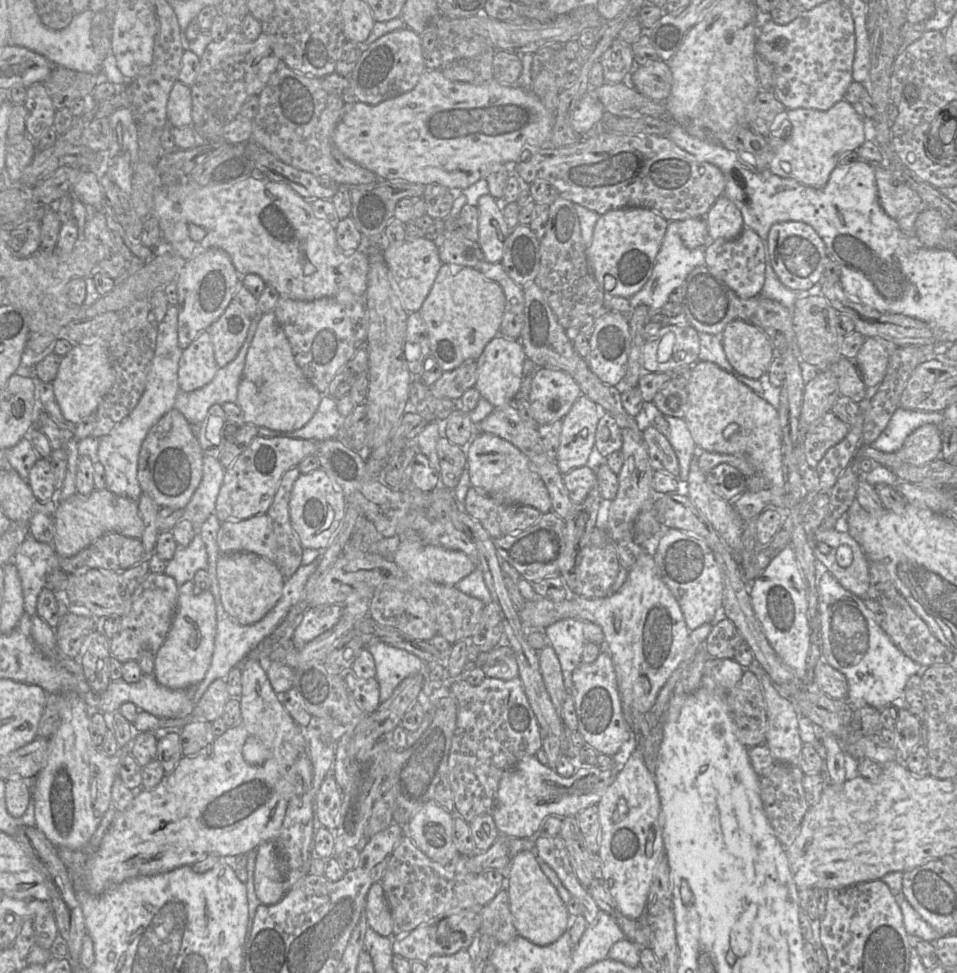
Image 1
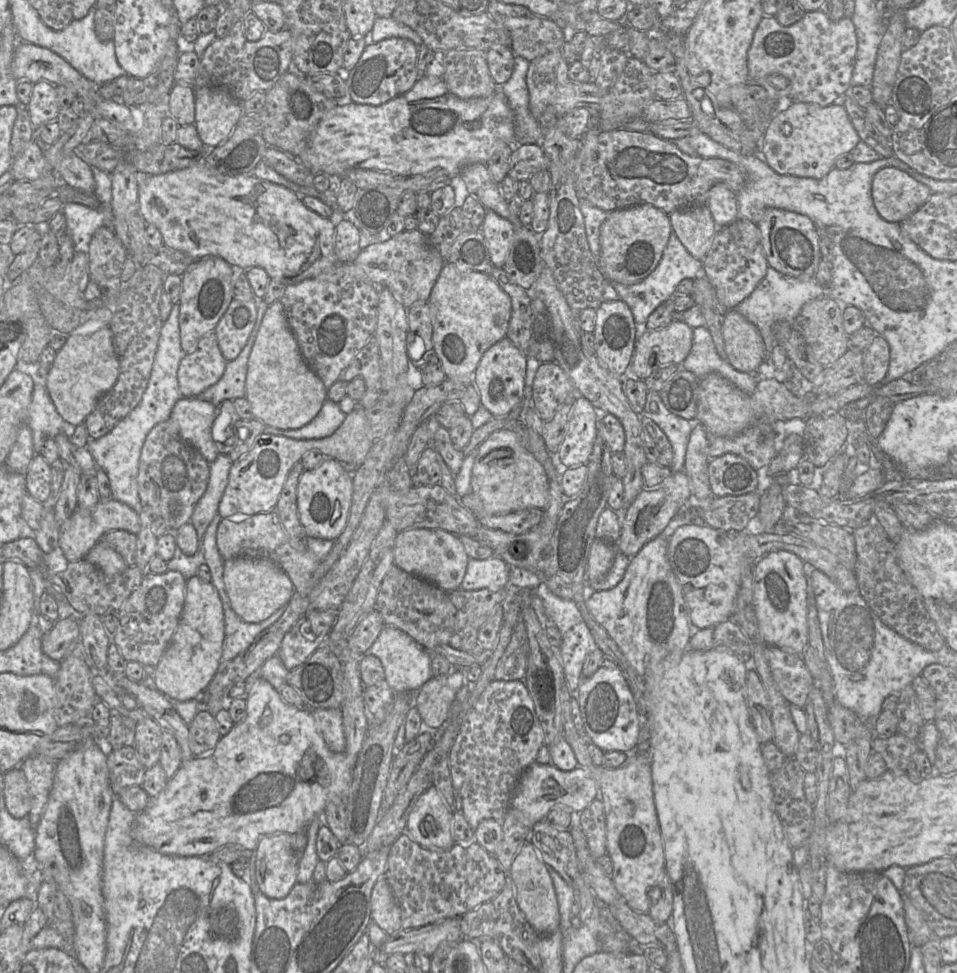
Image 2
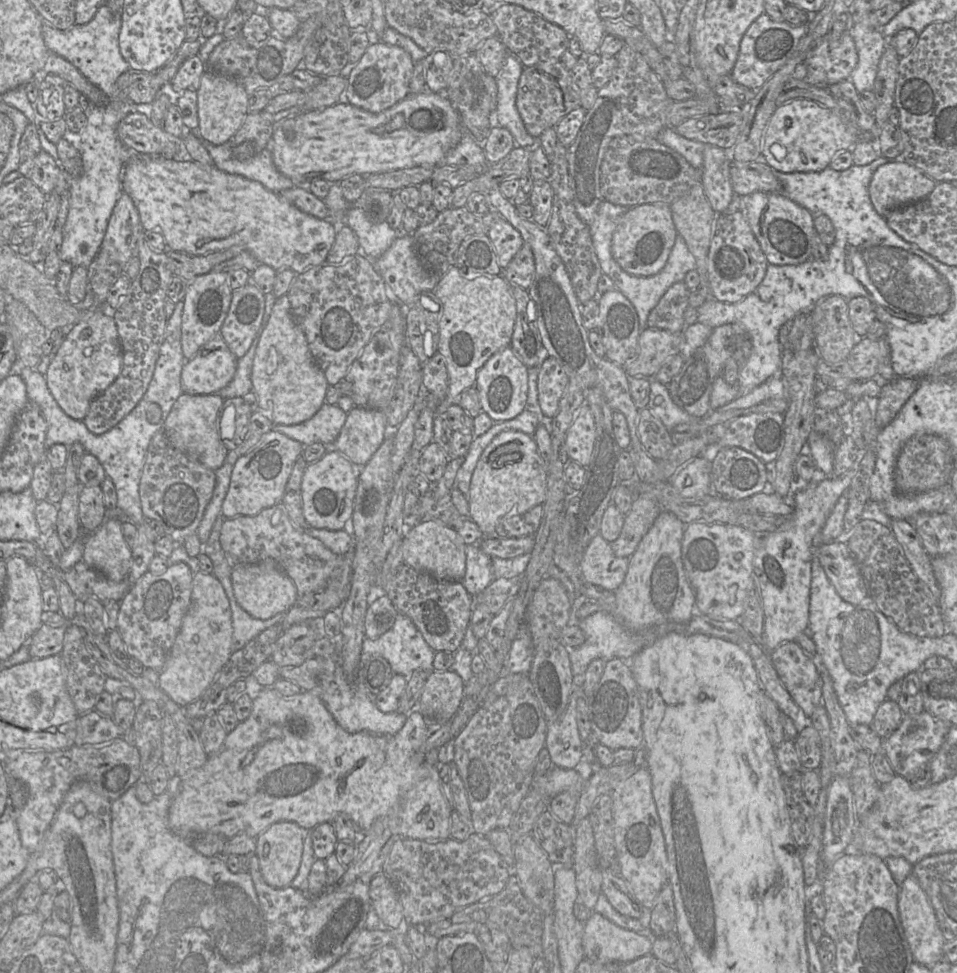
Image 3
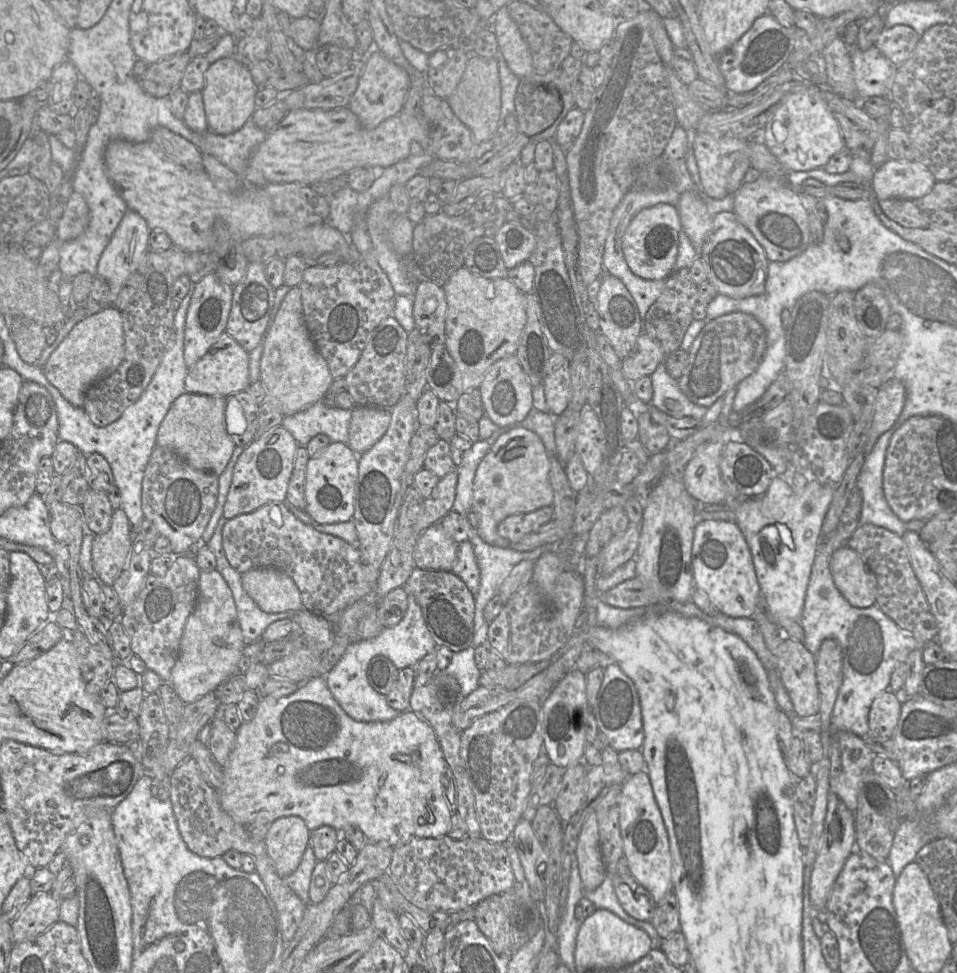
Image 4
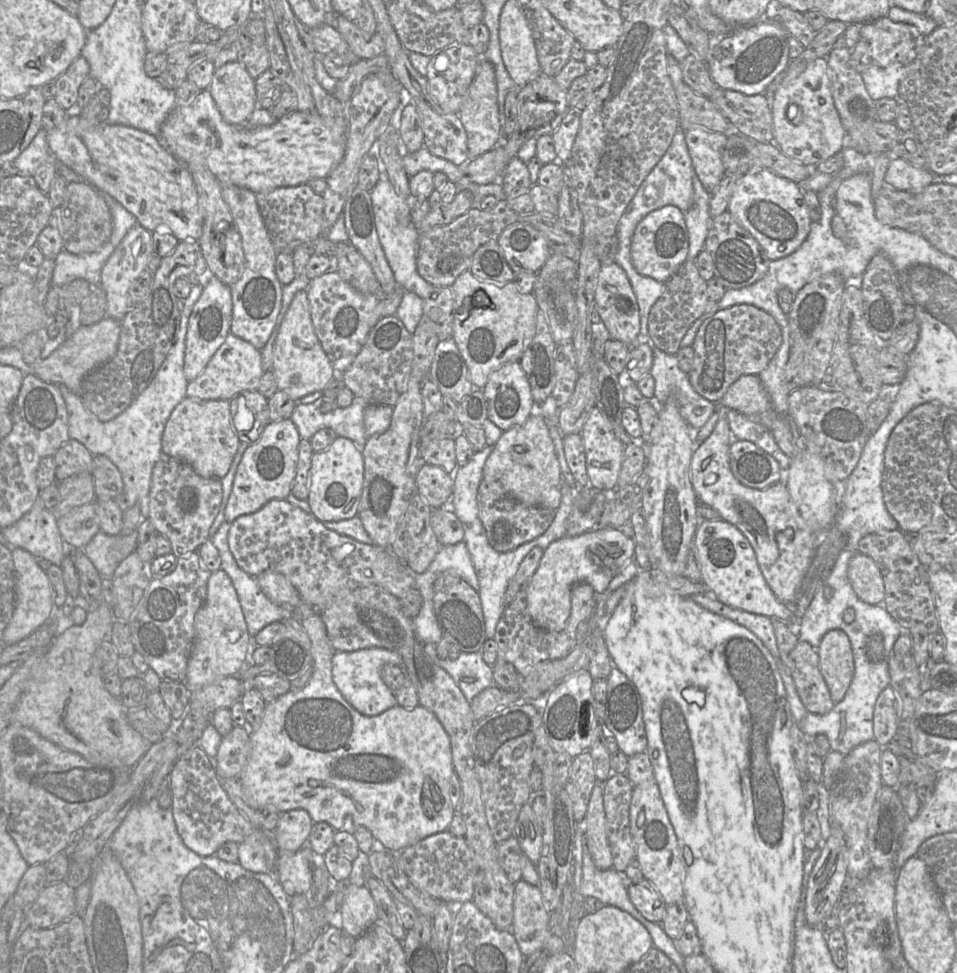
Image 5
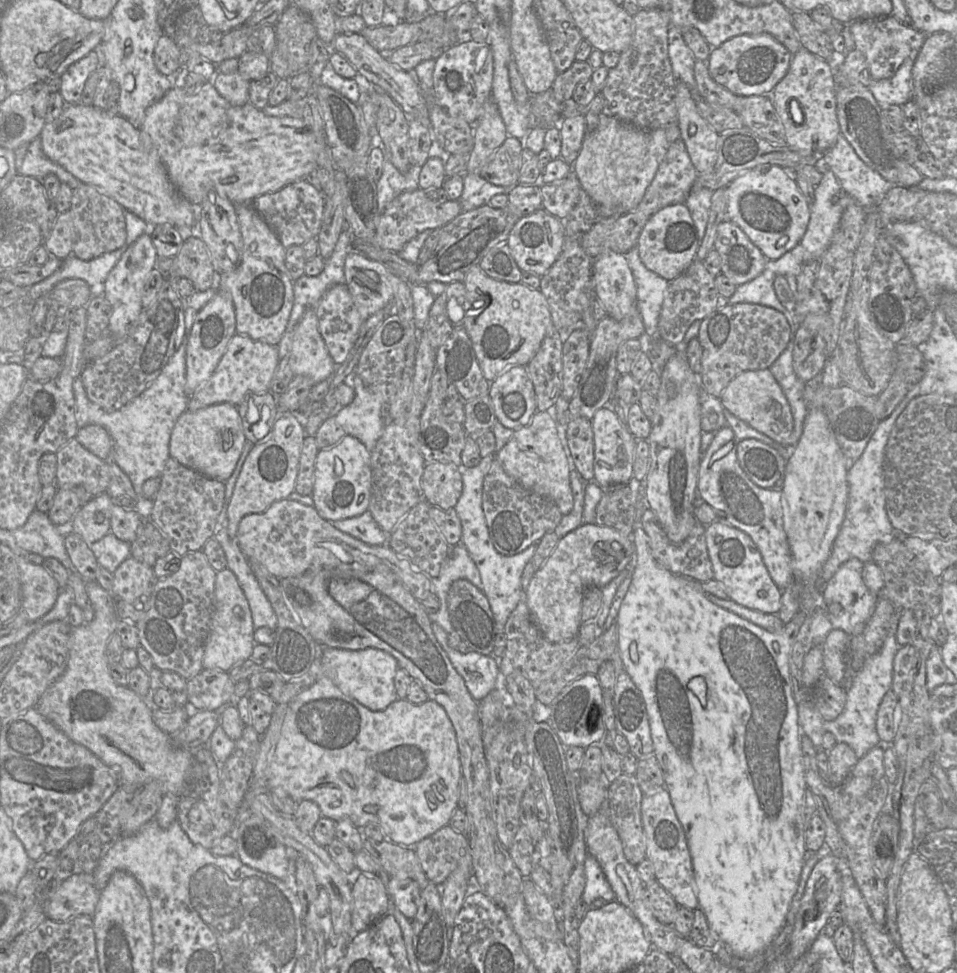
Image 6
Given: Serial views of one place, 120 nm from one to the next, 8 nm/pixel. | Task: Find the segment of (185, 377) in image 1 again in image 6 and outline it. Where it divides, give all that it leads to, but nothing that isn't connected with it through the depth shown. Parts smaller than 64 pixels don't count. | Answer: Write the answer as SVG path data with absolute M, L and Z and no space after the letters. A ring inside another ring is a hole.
M234 334L212 375L190 395L187 410L195 412L224 402L237 406L247 394L270 392L270 383L279 361L277 345Z

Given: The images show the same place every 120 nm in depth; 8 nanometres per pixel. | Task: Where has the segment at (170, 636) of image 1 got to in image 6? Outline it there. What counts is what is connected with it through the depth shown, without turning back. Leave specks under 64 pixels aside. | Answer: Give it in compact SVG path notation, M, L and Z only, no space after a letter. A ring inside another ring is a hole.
M225 568L216 573L213 614L202 658L203 669L229 672L235 665L250 659L255 645L254 626L247 599L234 573Z

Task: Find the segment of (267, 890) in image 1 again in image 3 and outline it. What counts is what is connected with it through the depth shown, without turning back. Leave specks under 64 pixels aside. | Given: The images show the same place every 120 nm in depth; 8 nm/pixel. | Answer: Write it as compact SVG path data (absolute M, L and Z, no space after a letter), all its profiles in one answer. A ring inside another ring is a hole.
M290 821L274 823L257 837L255 854L268 885L291 885L300 868L304 838L305 830Z

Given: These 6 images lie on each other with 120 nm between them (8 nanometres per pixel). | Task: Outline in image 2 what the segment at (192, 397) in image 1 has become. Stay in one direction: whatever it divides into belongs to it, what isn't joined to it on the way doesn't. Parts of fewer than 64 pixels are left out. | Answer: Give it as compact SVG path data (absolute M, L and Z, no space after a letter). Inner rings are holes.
M263 298L254 299L257 305L257 319L245 347L236 359L227 362L225 371L220 380L197 396L216 407L224 400L235 400L245 397L249 355L264 314L268 308L268 304Z

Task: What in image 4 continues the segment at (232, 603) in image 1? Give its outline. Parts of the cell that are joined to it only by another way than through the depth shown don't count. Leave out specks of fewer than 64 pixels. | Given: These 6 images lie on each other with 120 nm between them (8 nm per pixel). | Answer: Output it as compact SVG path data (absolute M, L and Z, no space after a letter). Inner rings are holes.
M257 567L241 574L244 591L267 613L298 612L301 595L285 572L273 567Z

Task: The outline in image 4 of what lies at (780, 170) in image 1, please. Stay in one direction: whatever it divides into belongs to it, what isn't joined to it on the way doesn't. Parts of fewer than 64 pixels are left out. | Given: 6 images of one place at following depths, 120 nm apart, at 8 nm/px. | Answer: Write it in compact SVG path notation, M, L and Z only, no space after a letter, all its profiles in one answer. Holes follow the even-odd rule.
M807 83L796 85L787 94L765 125L761 139L785 171L823 168L829 159L845 148L839 124L821 98L821 90Z

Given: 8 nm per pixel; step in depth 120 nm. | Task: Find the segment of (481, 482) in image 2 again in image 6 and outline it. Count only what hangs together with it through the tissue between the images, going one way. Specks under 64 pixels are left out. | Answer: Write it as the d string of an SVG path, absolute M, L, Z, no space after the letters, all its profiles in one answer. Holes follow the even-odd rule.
M536 411L530 423L515 430L495 457L504 471L522 487L552 500L562 515L567 515L573 508L573 493L570 470L556 425L556 421L547 411Z

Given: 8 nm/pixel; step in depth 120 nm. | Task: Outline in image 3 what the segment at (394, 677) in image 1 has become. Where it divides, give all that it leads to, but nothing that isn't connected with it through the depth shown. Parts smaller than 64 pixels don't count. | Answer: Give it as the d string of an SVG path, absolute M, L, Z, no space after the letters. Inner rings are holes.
M398 613L393 626L376 639L364 638L361 650L361 663L372 656L382 656L387 660L394 674L407 678L417 670L432 672L435 651L427 644L422 634L413 624L411 619Z

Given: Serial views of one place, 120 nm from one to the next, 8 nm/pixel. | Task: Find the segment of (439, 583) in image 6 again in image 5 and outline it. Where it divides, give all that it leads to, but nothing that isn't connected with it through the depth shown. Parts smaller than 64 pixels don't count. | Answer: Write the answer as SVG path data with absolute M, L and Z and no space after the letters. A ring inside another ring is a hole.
M464 542L454 545L441 546L428 569L422 574L415 574L415 582L418 584L423 598L423 612L425 616L430 614L430 598L428 587L432 586L437 576L443 572L452 572L460 576L474 590L479 591L479 582L467 546Z

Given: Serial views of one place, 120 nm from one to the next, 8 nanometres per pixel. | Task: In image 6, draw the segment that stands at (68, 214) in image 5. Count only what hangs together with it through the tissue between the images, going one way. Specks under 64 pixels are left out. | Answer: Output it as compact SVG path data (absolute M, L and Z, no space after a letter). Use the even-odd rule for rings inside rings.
M80 183L73 189L69 209L73 221L72 255L81 260L91 260L122 247L127 238L125 209L107 194L95 187Z

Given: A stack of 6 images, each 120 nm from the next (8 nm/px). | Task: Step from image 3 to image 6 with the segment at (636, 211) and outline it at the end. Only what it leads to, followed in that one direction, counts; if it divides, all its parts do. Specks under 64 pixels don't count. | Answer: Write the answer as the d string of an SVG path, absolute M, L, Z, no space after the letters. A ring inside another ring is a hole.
M685 203L668 205L652 214L644 225L636 247L645 267L658 276L672 281L695 259L700 239Z

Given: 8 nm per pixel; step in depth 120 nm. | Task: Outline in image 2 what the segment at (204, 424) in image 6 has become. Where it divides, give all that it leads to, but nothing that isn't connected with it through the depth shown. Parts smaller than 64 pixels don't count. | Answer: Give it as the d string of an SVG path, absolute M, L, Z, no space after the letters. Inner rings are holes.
M182 397L175 404L170 418L178 425L181 438L206 459L213 462L220 454L211 435L216 406L200 397Z

